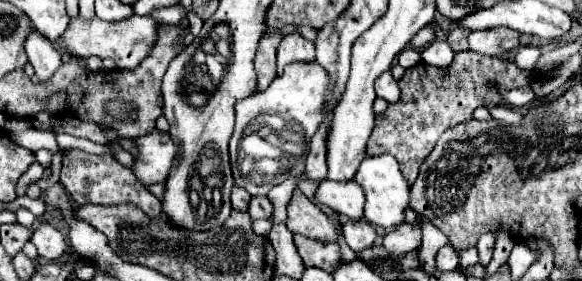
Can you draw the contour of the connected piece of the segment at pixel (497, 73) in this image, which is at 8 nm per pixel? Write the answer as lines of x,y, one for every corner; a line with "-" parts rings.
458,51
452,65
430,67
422,61
406,69
400,85
400,101
390,103
382,115
376,115
376,127
368,139
366,155
394,155
400,163
402,175
412,185
420,173
424,159
434,149
438,137
460,123
472,119
474,109
490,103
500,105
502,93
516,87
526,87
534,75
530,71
518,69
514,63
498,57
482,57
472,51

